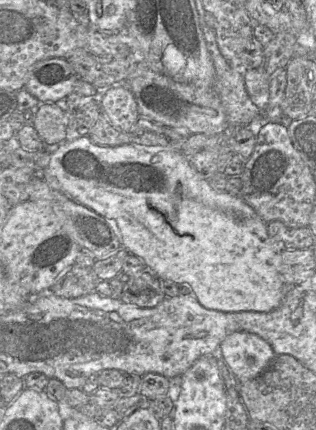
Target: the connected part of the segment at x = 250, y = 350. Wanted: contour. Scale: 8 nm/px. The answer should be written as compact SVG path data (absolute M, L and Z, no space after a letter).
M245 331L228 335L221 342L218 351L239 381L261 375L276 356L268 342Z

